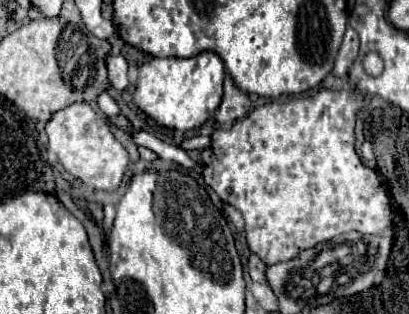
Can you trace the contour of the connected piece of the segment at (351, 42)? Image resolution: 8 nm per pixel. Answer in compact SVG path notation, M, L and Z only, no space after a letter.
M347 27L343 43L341 43L341 49L339 49L339 55L335 59L333 75L345 75L349 71L349 67L353 65L357 53L359 53L359 37L351 27Z

